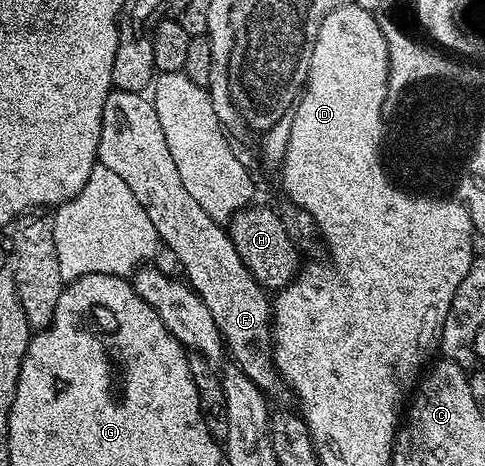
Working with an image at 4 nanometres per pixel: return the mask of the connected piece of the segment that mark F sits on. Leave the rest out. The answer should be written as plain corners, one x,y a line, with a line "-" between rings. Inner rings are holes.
115,89
109,91
102,109
98,163
99,166
118,173
118,177
126,181
130,193
138,197
138,205
146,209
161,244
169,247
174,257
178,257
183,278
202,297
206,309
210,309
210,317
214,317
214,325
218,325
220,338
231,362
239,366
263,392
271,393
276,386
279,388
282,380
276,366
272,364
272,305
269,292
260,286
242,257
238,257
238,249
234,249
227,230
212,219
210,213
206,213
206,209
202,209
202,205
198,205
198,201
190,197
186,185
182,185
182,173
178,173
178,165
174,165
174,157
170,157
170,145
166,145
166,133
162,133
162,121
158,121
156,104
147,94

